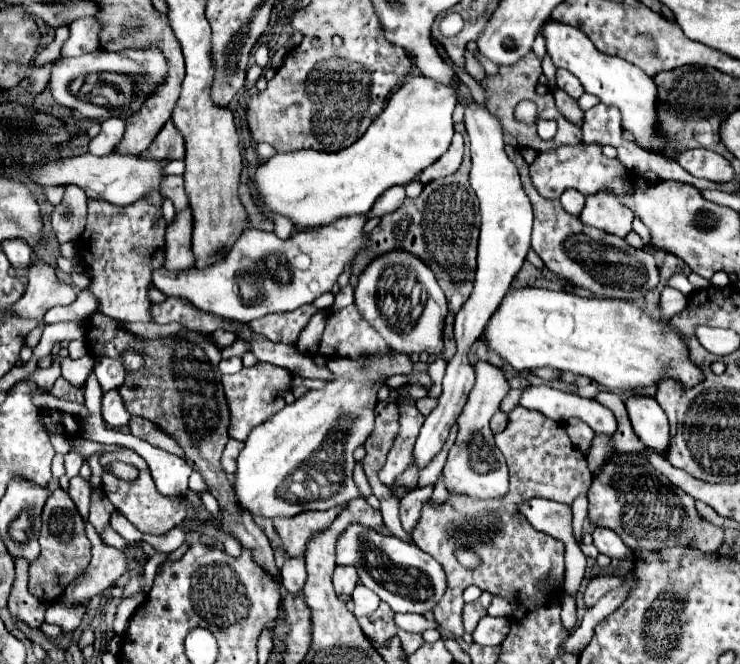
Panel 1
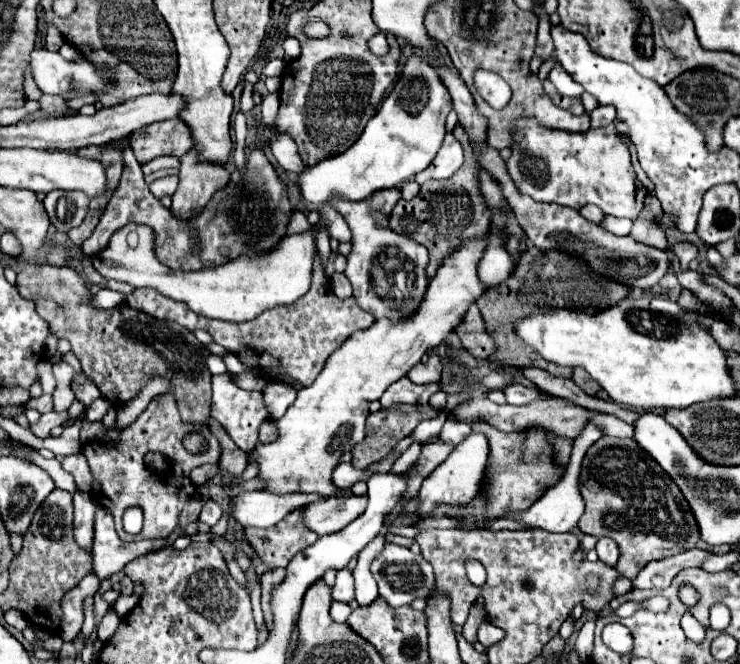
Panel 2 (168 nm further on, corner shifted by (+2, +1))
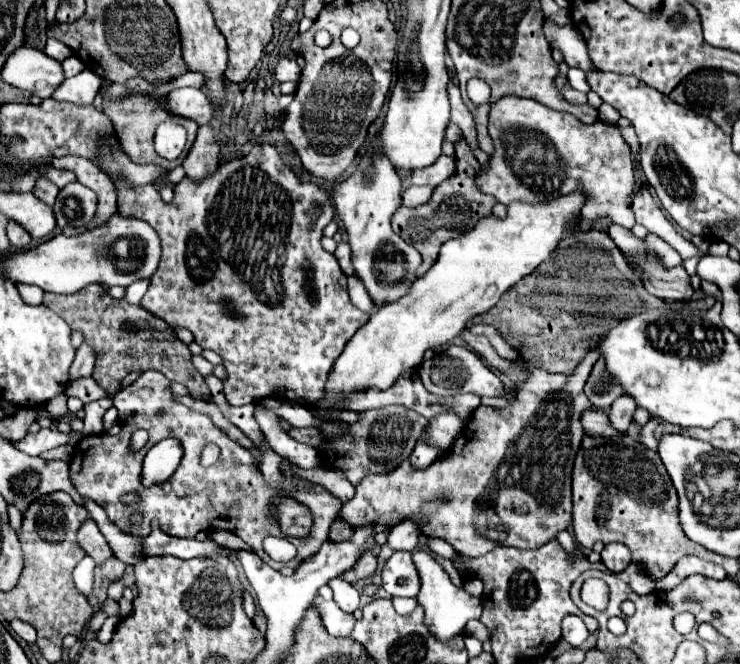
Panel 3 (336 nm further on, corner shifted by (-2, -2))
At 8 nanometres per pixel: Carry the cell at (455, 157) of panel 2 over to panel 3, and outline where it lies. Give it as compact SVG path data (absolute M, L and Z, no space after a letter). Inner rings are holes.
M440 155L438 161L432 163L430 167L424 167L424 169L414 171L412 173L412 183L414 185L430 185L430 187L436 187L444 179L452 177L454 171L456 171L456 157Z

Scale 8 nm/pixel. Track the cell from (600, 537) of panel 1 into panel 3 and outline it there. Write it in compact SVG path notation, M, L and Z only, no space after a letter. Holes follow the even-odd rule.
M610 543L602 549L602 563L614 571L614 573L620 573L624 571L628 565L630 565L630 551L626 545L622 543Z

